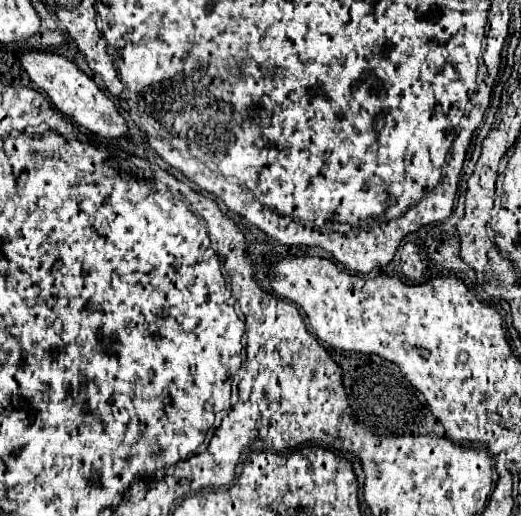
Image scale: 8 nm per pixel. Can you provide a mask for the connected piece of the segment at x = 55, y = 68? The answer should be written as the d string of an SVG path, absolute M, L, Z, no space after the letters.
M28 51L20 55L20 63L26 69L28 77L50 97L54 107L68 115L74 123L90 129L92 133L104 135L104 137L120 137L128 133L128 127L122 119L122 115L116 111L114 103L100 91L100 87L82 73L72 61L68 61L64 55L58 53L46 53L46 51Z

